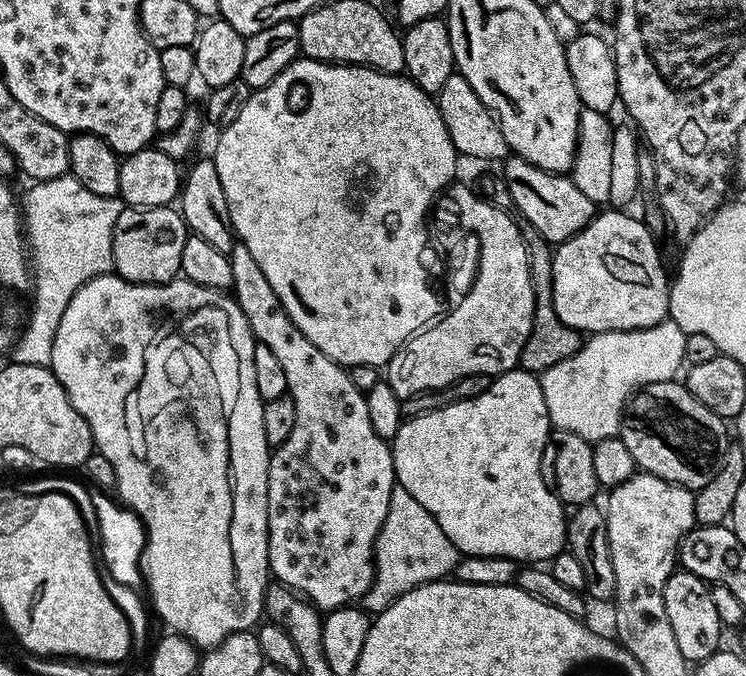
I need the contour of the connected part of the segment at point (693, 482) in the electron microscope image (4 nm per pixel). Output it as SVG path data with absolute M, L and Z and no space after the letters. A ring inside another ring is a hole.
M671 379L639 389L625 407L619 437L626 442L626 450L630 450L639 471L695 490L706 486L706 482L724 467L724 455L730 446L730 428L718 414L702 406L687 386L676 383Z

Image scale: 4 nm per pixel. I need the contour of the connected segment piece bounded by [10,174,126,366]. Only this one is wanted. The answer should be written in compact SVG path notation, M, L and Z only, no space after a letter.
M65 174L53 180L41 180L33 183L33 187L22 196L22 223L26 237L26 248L30 253L34 291L30 296L30 311L20 333L19 340L10 349L10 360L13 364L39 364L48 366L52 363L52 347L54 334L58 330L58 322L62 322L62 314L66 314L66 306L70 306L70 298L99 276L109 275L112 267L112 243L114 242L114 226L118 222L118 214L126 206L124 201L115 196L93 194L86 190L82 182L78 182Z

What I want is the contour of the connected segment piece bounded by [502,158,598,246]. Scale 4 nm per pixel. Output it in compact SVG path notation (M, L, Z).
M508 158L503 161L502 177L508 188L507 199L516 203L516 212L530 218L534 226L549 245L561 244L578 234L598 214L598 205L590 202L582 190L572 181L571 175L547 172L536 168L530 162L519 158Z

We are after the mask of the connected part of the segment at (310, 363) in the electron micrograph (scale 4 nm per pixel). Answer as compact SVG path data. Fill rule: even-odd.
M233 243L232 251L228 253L228 261L230 270L234 274L231 295L238 302L242 314L246 314L246 322L250 326L256 343L268 347L277 356L278 363L282 365L282 371L286 373L287 395L294 398L294 414L296 415L294 430L290 430L290 438L286 438L286 442L282 442L282 446L274 449L268 458L268 566L271 575L285 588L307 600L321 613L333 612L335 608L347 608L363 601L364 595L370 590L376 573L374 559L376 539L382 530L382 522L386 522L386 514L390 510L390 494L398 487L389 441L378 438L378 434L374 434L374 426L370 423L370 413L366 410L366 398L364 393L358 390L358 386L350 382L348 369L343 364L336 364L330 358L326 358L326 354L322 354L322 350L318 350L318 346L314 346L314 342L310 342L310 338L306 338L306 334L302 334L302 330L298 330L298 326L290 322L290 314L286 314L282 302L278 302L278 294L274 294L270 281L266 279L266 274L262 274L262 269L258 267L256 259L251 256L250 250L246 250L244 244Z

